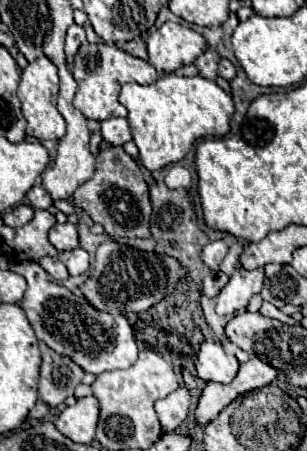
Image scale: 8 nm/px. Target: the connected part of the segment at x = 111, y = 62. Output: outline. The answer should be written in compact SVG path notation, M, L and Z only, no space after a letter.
M85 42L75 54L73 78L77 82L77 94L73 98L75 108L79 108L83 116L89 120L105 120L109 116L127 116L125 106L119 104L121 84L125 82L153 84L159 76L157 76L157 70L149 62L131 56L117 46L109 46L105 42L99 42L99 44Z

